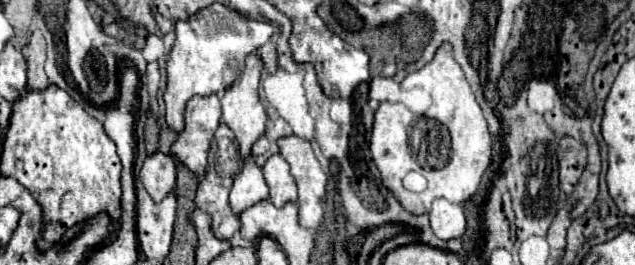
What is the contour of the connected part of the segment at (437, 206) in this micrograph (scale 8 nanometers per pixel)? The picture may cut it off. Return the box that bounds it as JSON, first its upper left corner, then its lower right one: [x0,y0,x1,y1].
[428,200,466,240]

